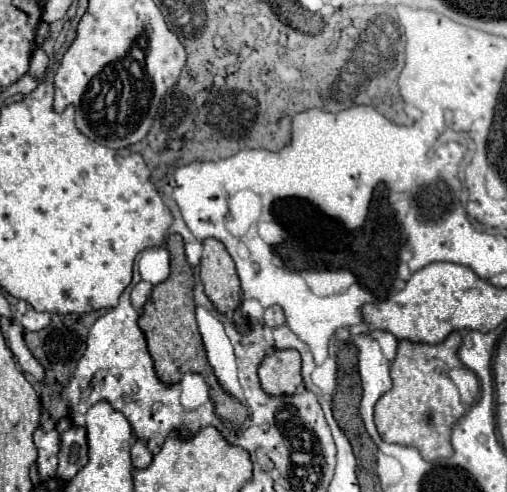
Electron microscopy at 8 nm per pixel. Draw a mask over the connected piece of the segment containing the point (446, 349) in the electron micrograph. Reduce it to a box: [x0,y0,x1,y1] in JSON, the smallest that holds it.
[375,332,469,462]

